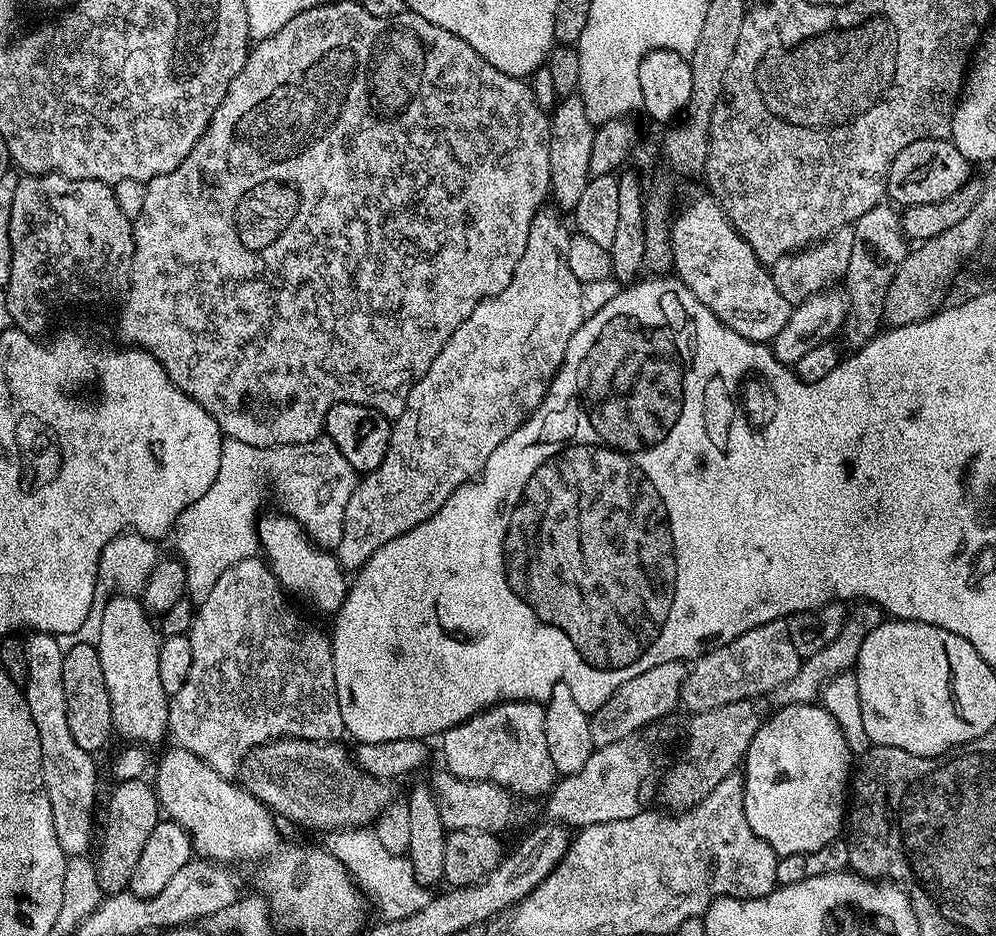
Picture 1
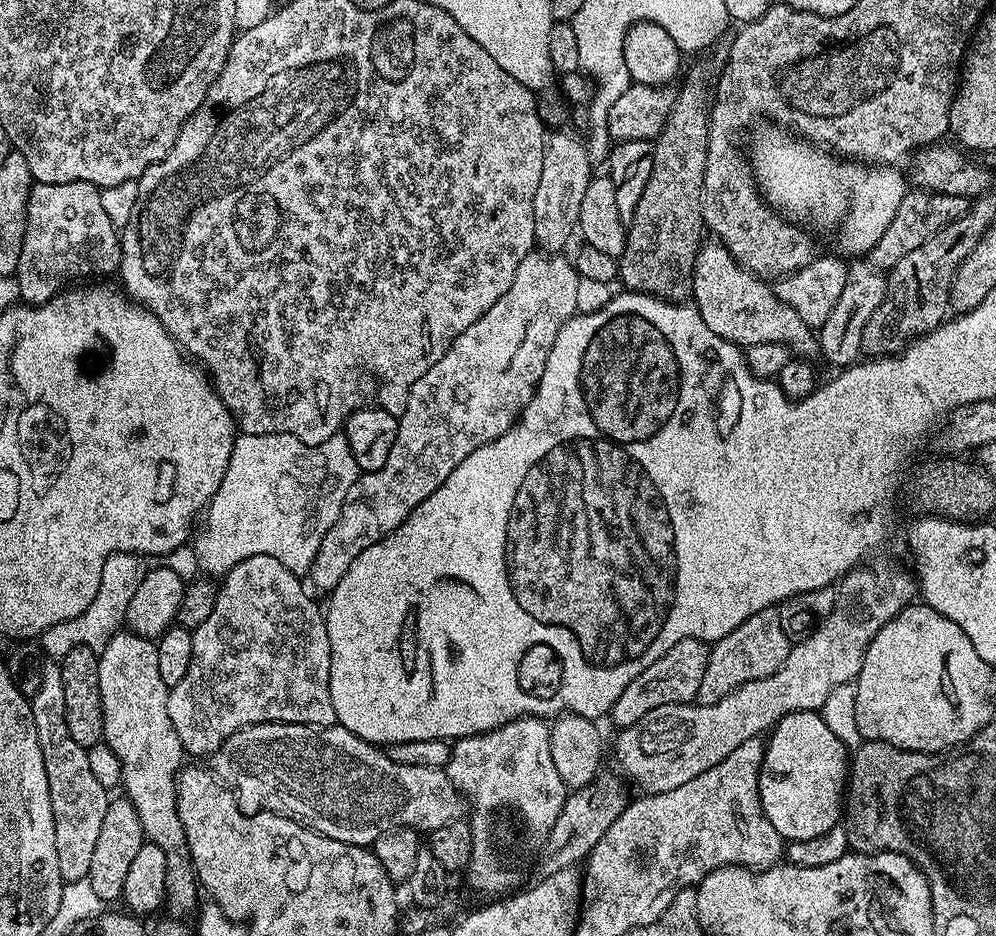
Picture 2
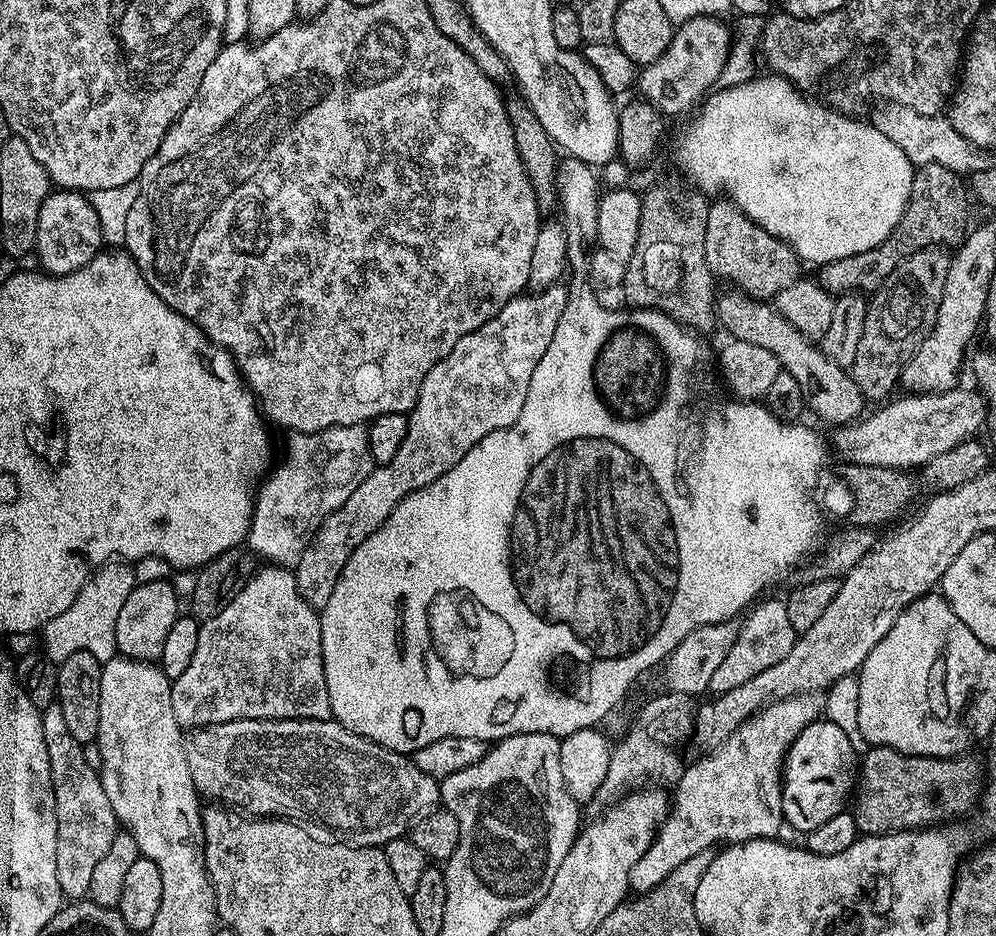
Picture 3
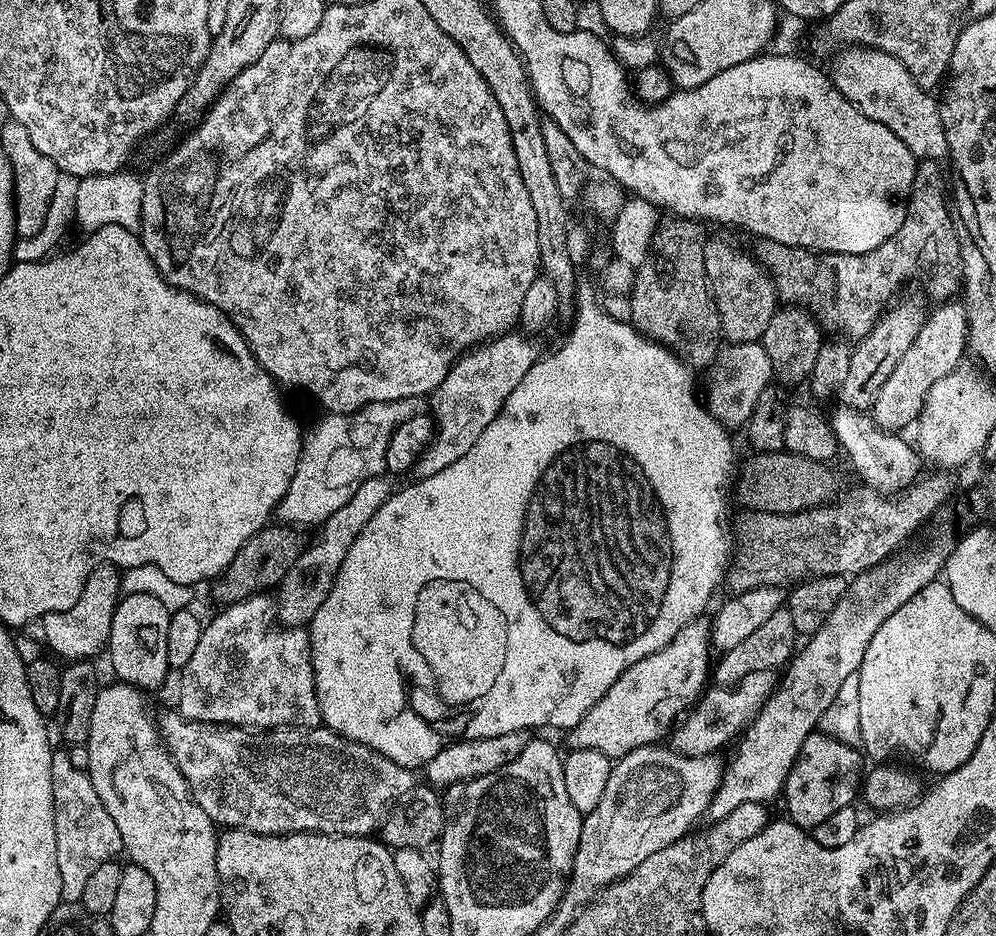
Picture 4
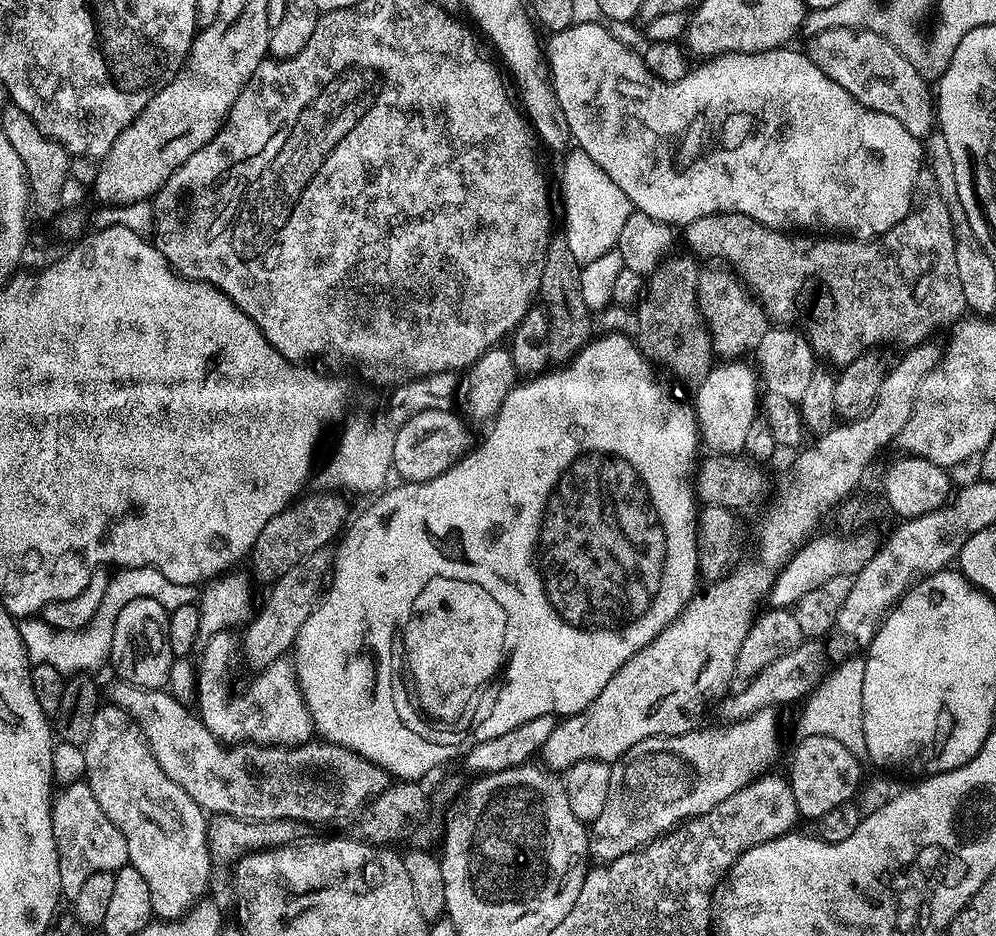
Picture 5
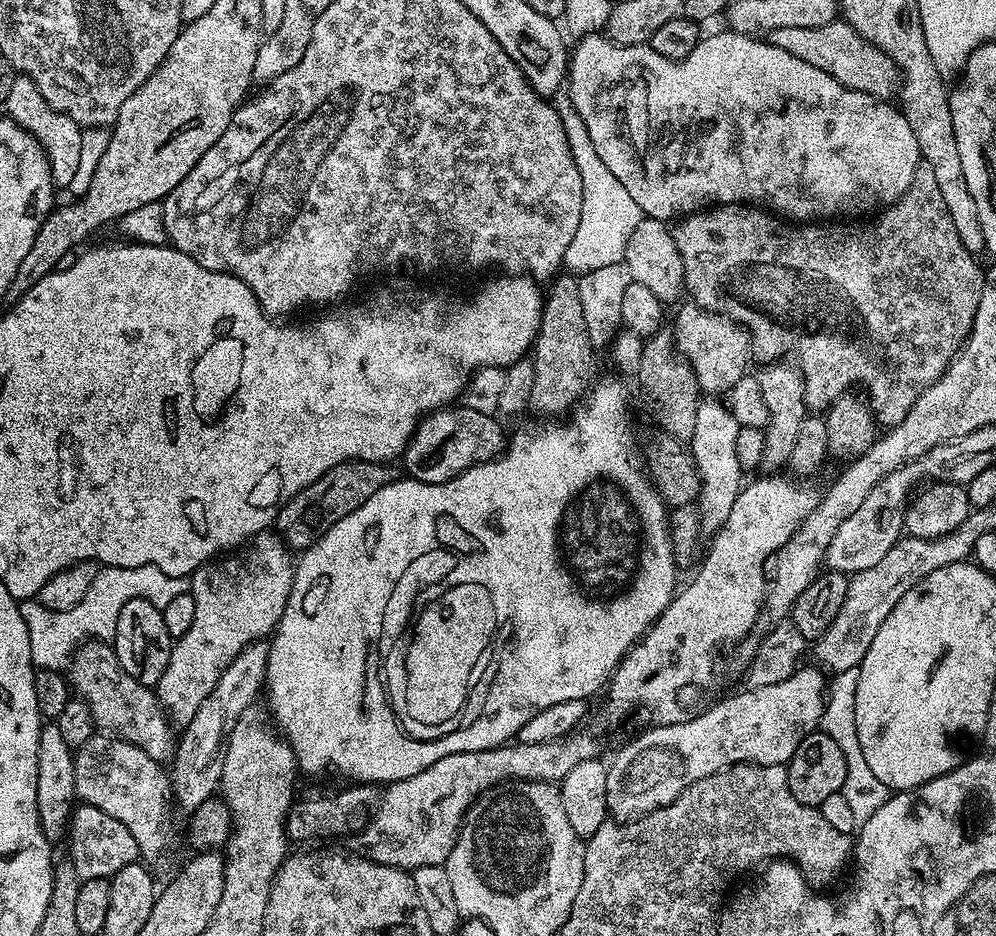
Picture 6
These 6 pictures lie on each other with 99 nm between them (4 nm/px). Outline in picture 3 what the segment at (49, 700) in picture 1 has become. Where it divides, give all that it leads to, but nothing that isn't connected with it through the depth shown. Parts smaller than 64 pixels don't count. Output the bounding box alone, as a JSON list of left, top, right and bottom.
[40,703,118,902]

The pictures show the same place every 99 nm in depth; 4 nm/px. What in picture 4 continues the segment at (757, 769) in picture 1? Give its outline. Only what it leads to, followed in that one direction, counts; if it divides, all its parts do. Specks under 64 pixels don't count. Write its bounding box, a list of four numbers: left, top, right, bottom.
[782,731,862,830]

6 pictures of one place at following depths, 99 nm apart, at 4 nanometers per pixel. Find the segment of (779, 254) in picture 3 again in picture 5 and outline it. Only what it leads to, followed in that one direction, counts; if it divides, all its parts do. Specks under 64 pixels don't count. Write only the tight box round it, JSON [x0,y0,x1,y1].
[696,266,770,358]

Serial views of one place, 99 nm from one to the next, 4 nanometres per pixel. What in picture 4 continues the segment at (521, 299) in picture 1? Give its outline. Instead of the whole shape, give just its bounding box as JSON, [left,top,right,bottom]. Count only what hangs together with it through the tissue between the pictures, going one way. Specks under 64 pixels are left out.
[278,330,538,628]

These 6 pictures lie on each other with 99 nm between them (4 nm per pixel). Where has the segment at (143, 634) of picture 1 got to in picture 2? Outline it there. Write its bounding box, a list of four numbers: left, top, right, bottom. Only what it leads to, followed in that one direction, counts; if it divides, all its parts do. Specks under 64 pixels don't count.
[98,630,198,916]

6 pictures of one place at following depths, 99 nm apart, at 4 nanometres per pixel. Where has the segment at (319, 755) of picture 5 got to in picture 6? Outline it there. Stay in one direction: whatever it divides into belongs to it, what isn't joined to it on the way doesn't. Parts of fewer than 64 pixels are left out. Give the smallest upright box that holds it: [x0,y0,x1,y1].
[70,639,174,762]

